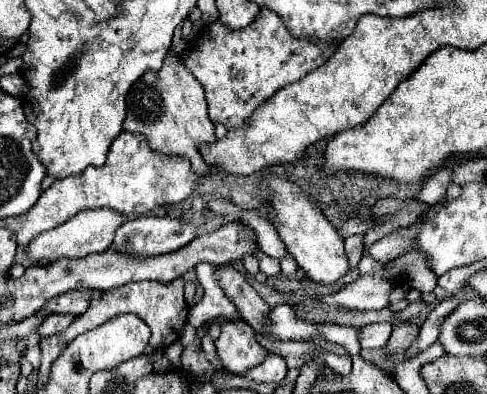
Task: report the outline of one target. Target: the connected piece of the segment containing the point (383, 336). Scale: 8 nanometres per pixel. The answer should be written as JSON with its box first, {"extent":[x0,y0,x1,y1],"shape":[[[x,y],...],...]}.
{"extent":[359,322,391,350],"shape":[[[383,322],[383,324],[371,324],[371,326],[363,326],[359,330],[359,344],[361,348],[373,350],[373,348],[381,348],[387,344],[391,334],[391,324]]]}

